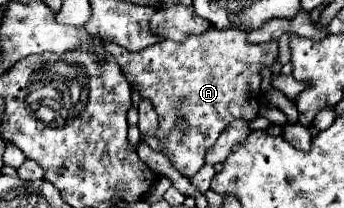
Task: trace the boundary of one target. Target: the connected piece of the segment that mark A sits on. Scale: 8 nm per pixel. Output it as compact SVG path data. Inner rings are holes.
M208 29L200 35L190 35L182 43L174 43L170 39L164 39L158 45L146 47L144 51L130 53L114 43L100 43L106 53L116 57L124 77L134 85L142 97L150 99L154 103L154 109L160 117L156 139L160 139L162 153L170 159L170 163L184 175L192 177L200 171L204 165L206 151L216 143L220 133L226 129L226 125L234 119L246 119L252 121L258 115L258 85L262 83L262 67L272 67L278 57L278 41L252 45L246 41L248 33L242 33L240 29ZM174 117L182 117L190 129L186 133L170 133L174 129Z

